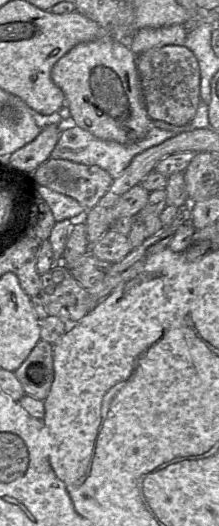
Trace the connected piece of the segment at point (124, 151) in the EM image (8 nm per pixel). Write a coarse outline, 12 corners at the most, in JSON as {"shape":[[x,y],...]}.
{"shape":[[78,126],[60,133],[52,159],[99,166],[118,178],[132,159],[173,137],[152,127],[140,141],[100,139]]}

